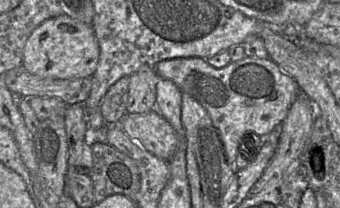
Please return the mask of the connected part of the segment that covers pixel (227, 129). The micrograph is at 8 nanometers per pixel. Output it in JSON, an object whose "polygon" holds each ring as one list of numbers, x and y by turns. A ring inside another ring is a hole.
{"polygon":[[199,57,172,58,159,61,155,66,158,76,171,80,181,90,195,98,208,113,213,126,218,132,224,147,226,160,233,165,241,138,246,133,255,133,258,136,268,135,280,128,280,124,287,116,289,108,300,95,295,80,283,72,270,58,245,57,231,62,227,66,217,69]]}

